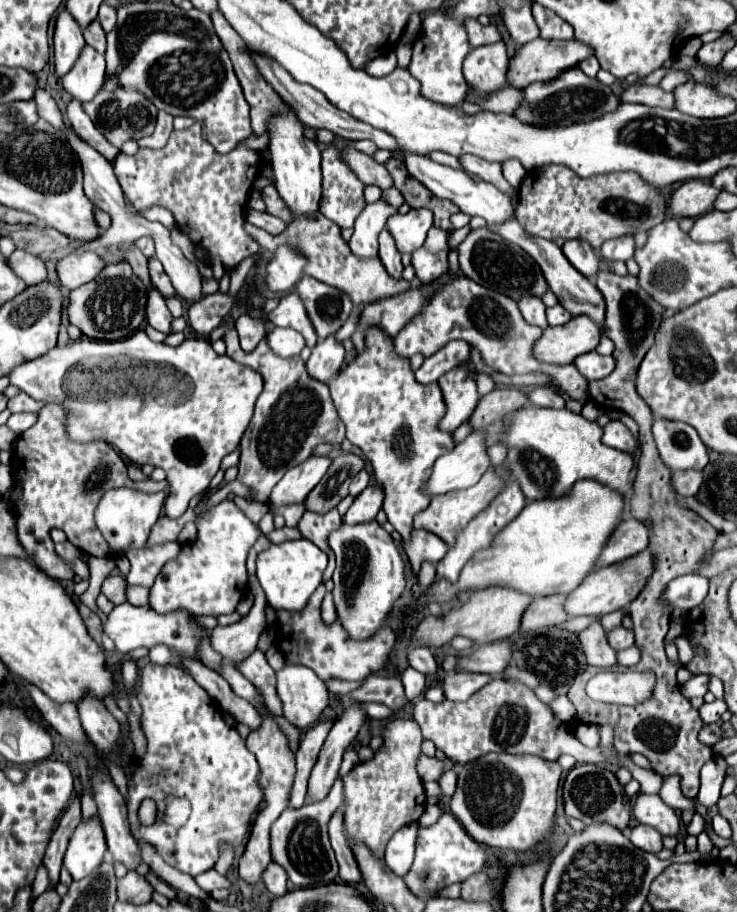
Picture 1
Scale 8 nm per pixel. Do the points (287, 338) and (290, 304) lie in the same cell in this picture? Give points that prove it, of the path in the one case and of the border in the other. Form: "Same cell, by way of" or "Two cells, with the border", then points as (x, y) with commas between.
Two cells, with the border (276, 326), (291, 328), (295, 329), (295, 331), (298, 331), (305, 338), (306, 346)

